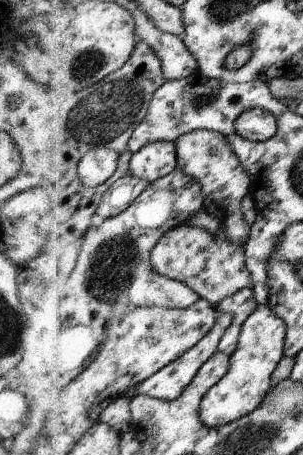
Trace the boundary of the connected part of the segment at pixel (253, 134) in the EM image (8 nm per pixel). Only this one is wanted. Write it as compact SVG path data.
M256 109L237 116L237 133L253 142L270 141L277 136L278 118L267 110Z

